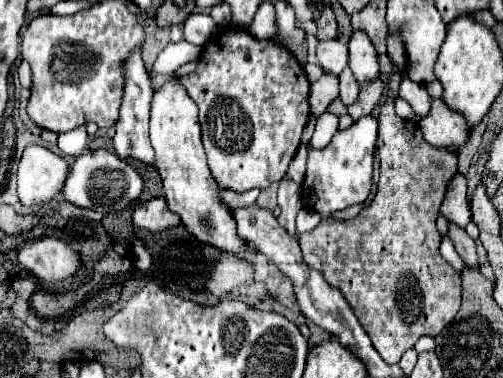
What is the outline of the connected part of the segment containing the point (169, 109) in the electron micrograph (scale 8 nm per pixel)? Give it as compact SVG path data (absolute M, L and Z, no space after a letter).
M177 79L167 81L153 95L153 103L151 103L151 145L155 149L157 171L159 171L161 181L163 181L163 195L165 195L165 201L167 201L167 209L177 213L181 217L181 223L185 225L185 229L195 239L199 239L201 243L209 243L211 247L217 247L223 253L231 253L231 255L251 263L251 253L257 253L257 249L251 249L249 241L237 235L235 219L233 219L231 211L227 209L227 205L223 205L223 201L217 193L217 183L215 183L211 171L209 171L205 149L203 149L203 143L201 143L201 129L199 129L199 121L197 121L197 105L187 95L187 91L183 91L183 87L179 87Z

